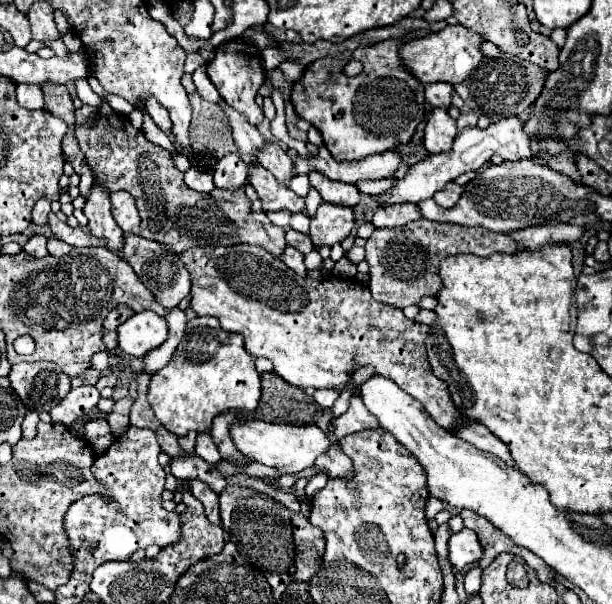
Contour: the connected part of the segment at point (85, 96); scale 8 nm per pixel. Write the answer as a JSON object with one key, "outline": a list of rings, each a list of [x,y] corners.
{"outline":[[[86,78],[74,80],[74,86],[76,86],[76,92],[78,92],[78,98],[80,98],[84,104],[92,104],[92,106],[98,106],[98,104],[100,104],[100,96],[90,88],[90,84],[88,84]]]}

